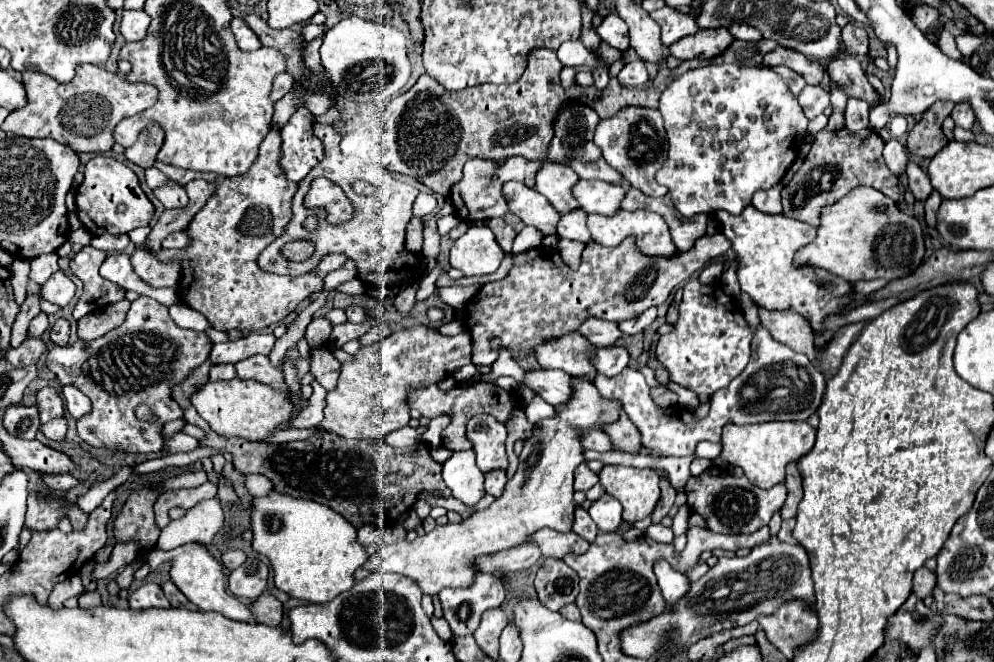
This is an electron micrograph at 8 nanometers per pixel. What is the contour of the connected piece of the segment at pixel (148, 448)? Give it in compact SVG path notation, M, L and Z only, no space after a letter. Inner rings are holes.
M139 296L135 302L131 302L125 322L119 328L111 330L109 334L91 342L77 340L73 346L51 348L47 352L47 368L59 378L61 384L73 384L93 402L91 414L87 414L81 422L77 422L77 434L83 442L95 448L107 448L107 450L117 450L127 454L147 454L147 452L161 452L163 442L159 432L163 424L183 416L183 410L179 408L177 402L173 402L169 394L169 386L181 382L185 376L191 374L195 366L205 362L211 346L213 344L205 332L179 328L171 320L167 306L159 304L149 296ZM139 404L149 406L153 414L157 414L157 422L139 422L135 418L135 408Z

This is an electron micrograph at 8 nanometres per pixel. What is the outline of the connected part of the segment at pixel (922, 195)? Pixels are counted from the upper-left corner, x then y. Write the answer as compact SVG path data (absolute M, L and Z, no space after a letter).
M909 162L907 174L909 174L909 188L911 188L913 196L915 196L917 200L925 202L925 200L931 196L931 192L933 192L933 186L931 186L927 174L925 174L921 168L917 168L915 162Z

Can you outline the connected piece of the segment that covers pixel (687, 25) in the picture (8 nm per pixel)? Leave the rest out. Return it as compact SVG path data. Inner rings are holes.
M663 6L661 10L655 10L649 16L661 26L661 38L667 48L671 44L675 44L677 40L697 32L697 22L693 16L689 16L685 12L677 12L669 6Z

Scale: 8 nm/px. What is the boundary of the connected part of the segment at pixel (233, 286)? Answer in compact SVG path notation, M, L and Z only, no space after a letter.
M271 128L271 132L259 146L259 156L253 166L245 174L233 178L215 172L199 174L195 170L177 168L163 162L155 164L155 168L159 168L163 174L179 184L183 174L189 174L189 178L207 178L211 182L217 182L217 194L209 198L203 210L193 218L193 224L189 224L187 228L191 246L185 250L159 252L161 260L181 262L183 276L179 282L179 298L189 308L201 312L215 330L265 330L281 322L297 308L301 300L321 292L325 276L347 262L345 254L325 254L313 274L305 274L299 278L265 274L257 266L259 254L267 248L267 244L281 236L293 216L291 198L297 192L297 184L289 184L289 180L285 178L279 166L279 148L279 130Z

